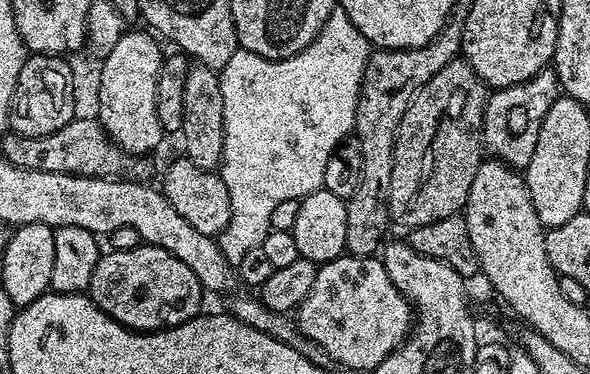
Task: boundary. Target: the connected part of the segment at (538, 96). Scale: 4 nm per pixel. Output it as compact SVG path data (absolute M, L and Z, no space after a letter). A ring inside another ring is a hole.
M553 70L537 72L530 80L517 84L514 88L497 89L487 99L486 110L482 114L480 139L485 151L493 159L501 160L515 170L526 169L528 162L532 162L532 153L535 152L536 142L540 138L544 114L548 114L552 102L559 95L558 74Z

